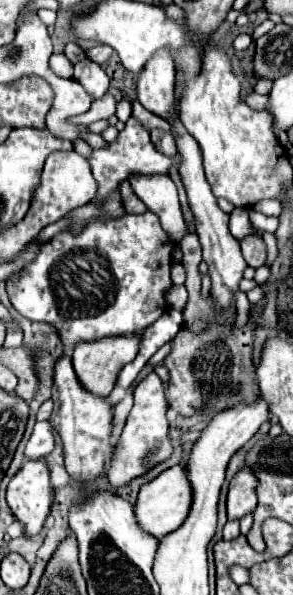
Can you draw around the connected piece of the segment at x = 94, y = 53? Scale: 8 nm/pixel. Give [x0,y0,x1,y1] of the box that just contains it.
[86,44,113,65]

